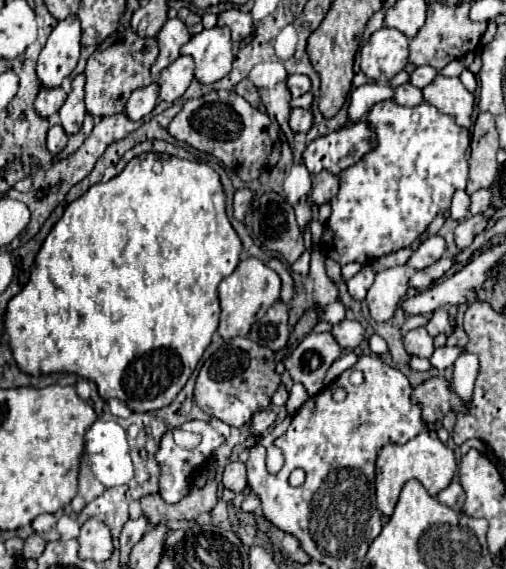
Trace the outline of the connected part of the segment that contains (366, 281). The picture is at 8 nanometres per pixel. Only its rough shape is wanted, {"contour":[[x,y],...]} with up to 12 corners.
{"contour":[[365,265],[346,281],[350,295],[364,300],[375,272]]}

